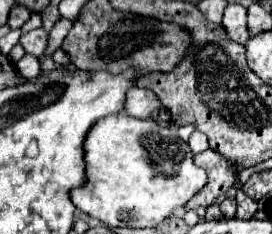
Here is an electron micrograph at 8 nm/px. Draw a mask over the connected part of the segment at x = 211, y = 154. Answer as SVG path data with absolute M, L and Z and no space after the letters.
M208 149L204 153L194 155L194 163L208 173L208 181L204 189L198 191L198 195L192 197L184 205L184 209L198 209L198 207L208 207L218 195L224 195L238 179L238 171L228 169L228 161L222 155L216 155L216 151Z

